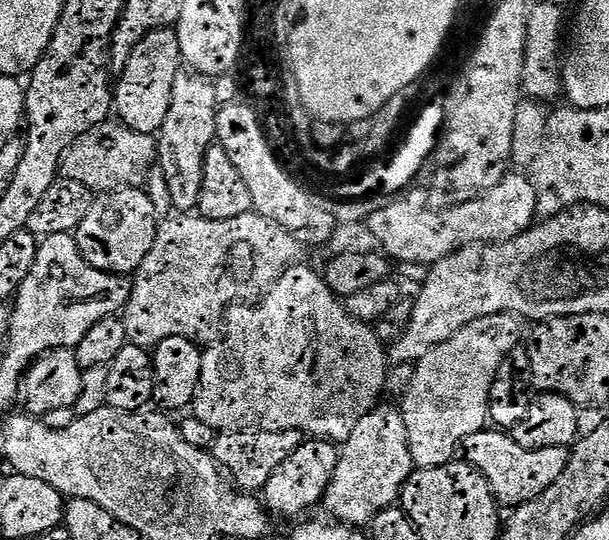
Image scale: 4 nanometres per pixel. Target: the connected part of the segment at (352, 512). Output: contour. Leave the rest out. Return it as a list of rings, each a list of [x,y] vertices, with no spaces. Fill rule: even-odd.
[[[377,405],[376,409],[369,414],[359,415],[357,422],[360,423],[353,428],[348,443],[342,446],[340,467],[336,473],[334,486],[334,494],[337,494],[334,514],[335,517],[349,524],[357,524],[356,522],[371,523],[372,519],[382,513],[383,510],[393,509],[401,501],[404,485],[407,484],[408,477],[414,472],[404,415],[397,407],[395,410],[392,406],[384,405]]]

